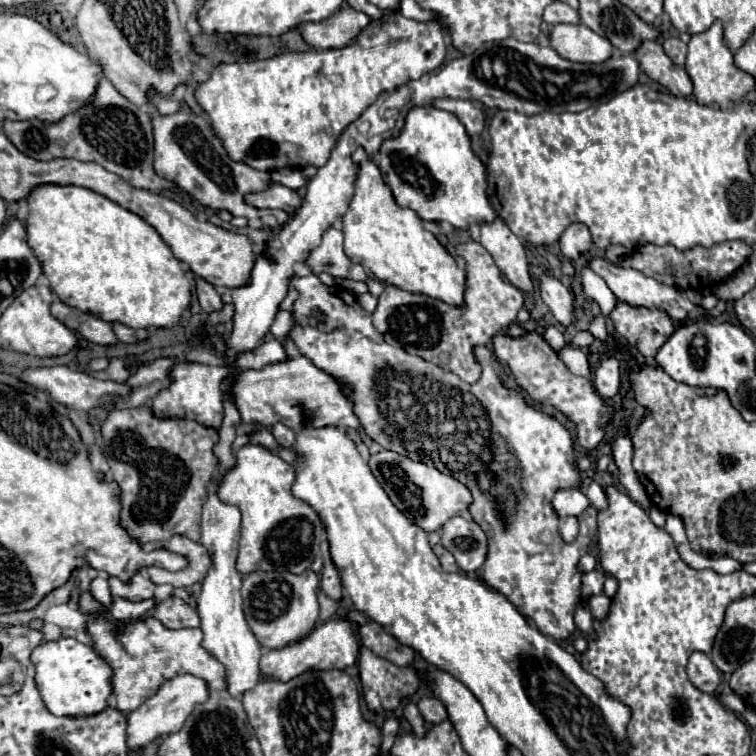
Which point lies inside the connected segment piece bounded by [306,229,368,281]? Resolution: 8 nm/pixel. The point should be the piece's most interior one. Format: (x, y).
(329, 257)

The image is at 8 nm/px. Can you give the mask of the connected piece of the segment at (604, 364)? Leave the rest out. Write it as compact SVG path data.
M604 357L594 369L594 387L602 399L612 399L620 389L620 361Z

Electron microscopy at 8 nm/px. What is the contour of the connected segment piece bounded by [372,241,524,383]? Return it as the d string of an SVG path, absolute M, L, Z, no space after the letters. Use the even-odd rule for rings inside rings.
M476 243L456 245L456 255L466 263L466 289L464 305L454 307L428 295L416 295L402 291L394 285L384 285L378 297L374 315L374 327L394 347L402 347L410 355L418 355L444 371L458 375L466 383L476 383L480 377L480 365L474 359L472 349L476 345L488 345L496 333L502 333L510 323L516 321L516 313L522 309L522 291L506 281L488 255L488 251Z

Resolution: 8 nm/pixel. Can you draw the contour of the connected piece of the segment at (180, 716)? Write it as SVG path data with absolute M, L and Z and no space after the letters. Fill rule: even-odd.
M180 675L166 681L156 695L148 697L136 711L128 715L128 751L138 751L162 735L180 731L188 713L192 713L192 709L198 703L204 703L206 699L208 699L208 687L198 677Z

